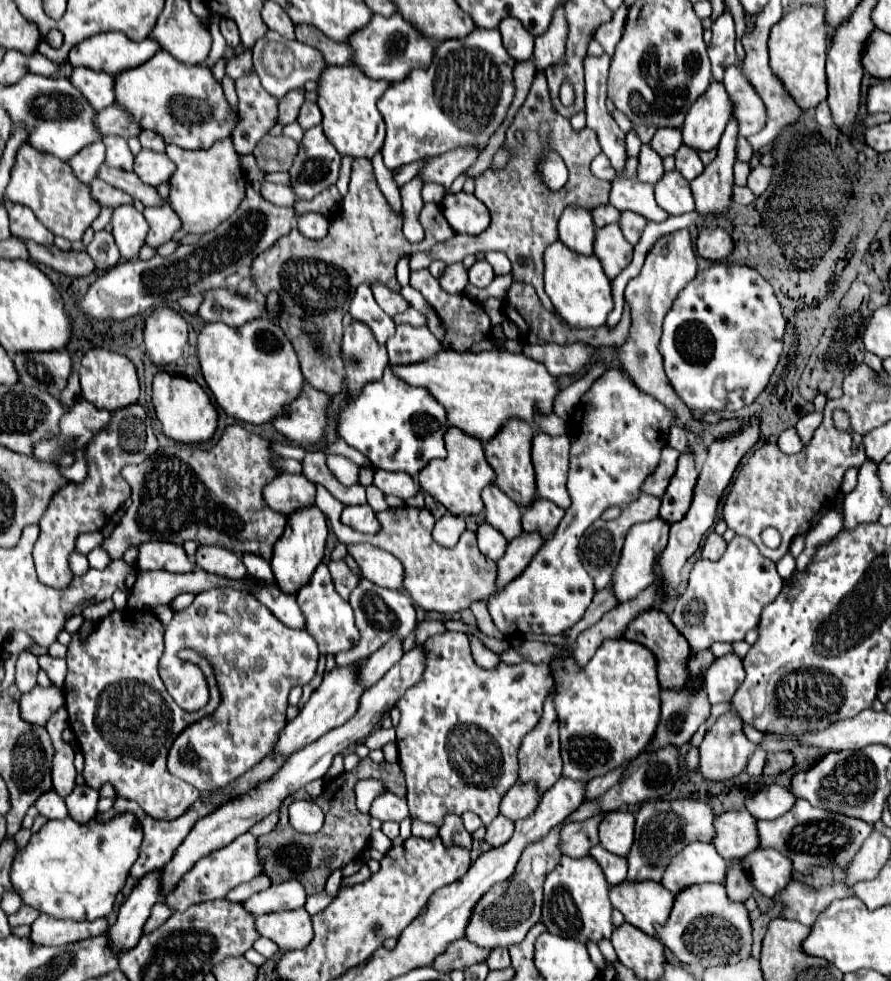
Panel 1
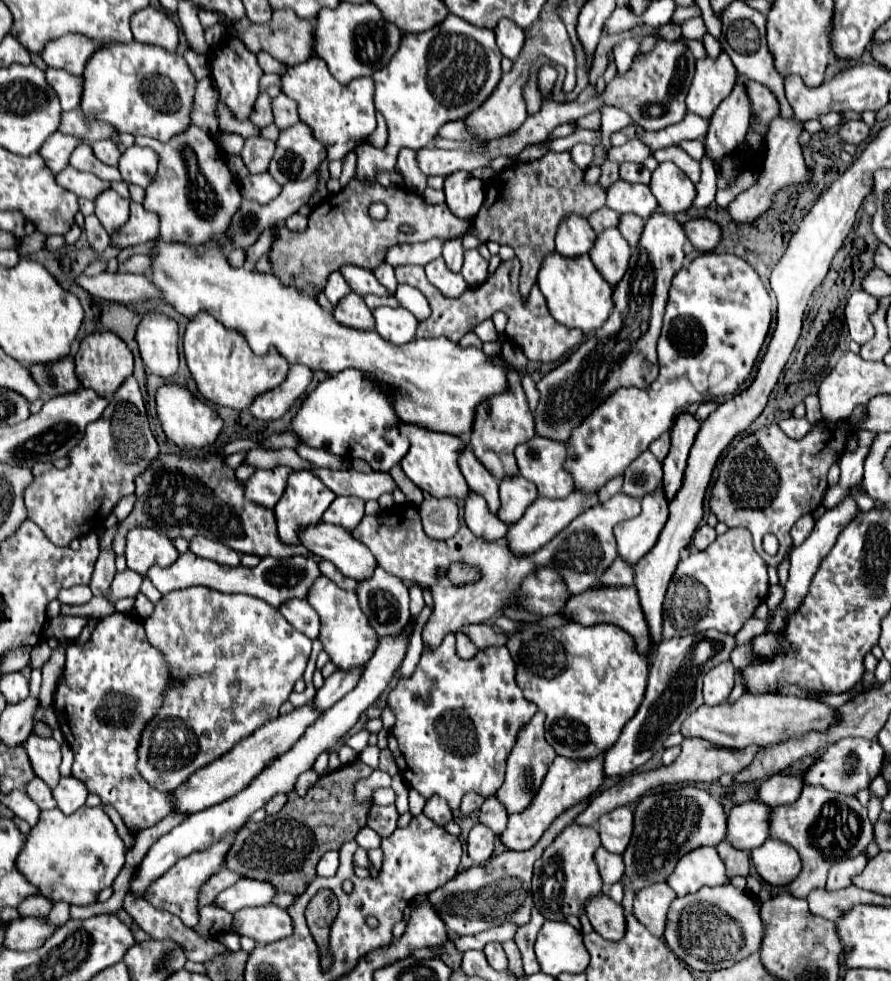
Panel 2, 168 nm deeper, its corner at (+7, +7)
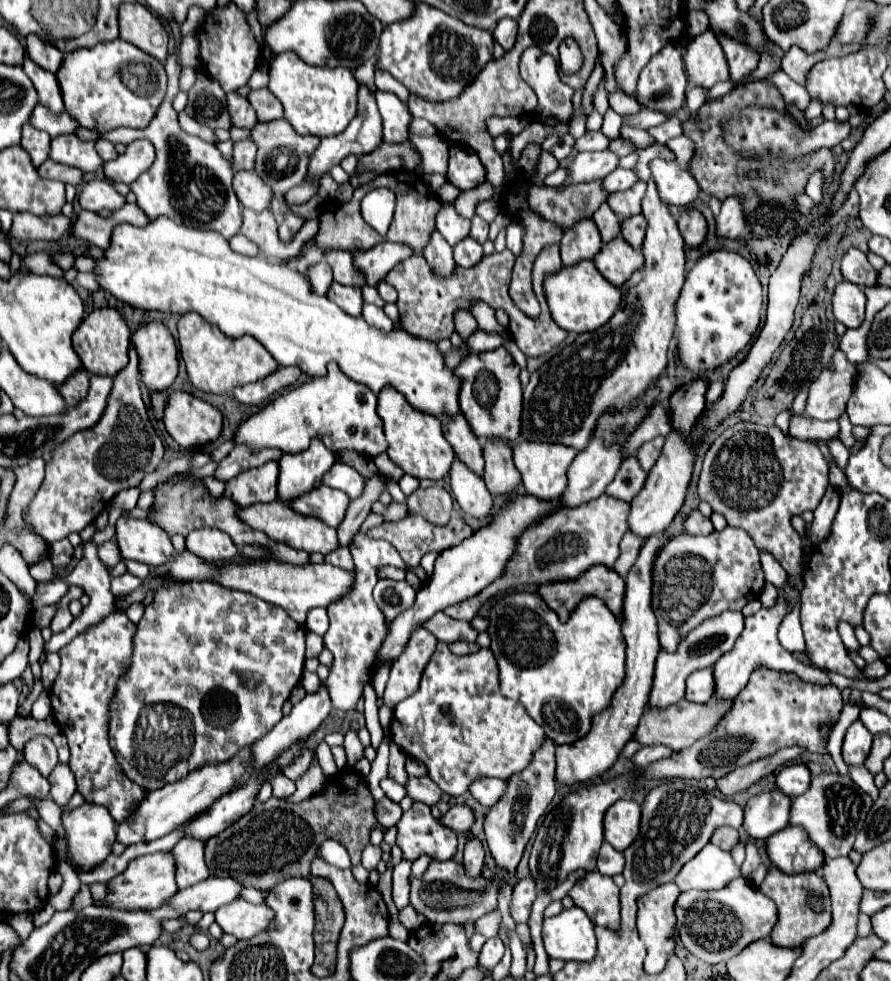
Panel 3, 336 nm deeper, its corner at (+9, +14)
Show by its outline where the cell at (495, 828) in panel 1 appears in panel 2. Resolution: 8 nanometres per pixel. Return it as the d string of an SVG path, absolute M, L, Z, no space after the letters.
M476 823L468 835L468 855L474 863L482 863L492 855L494 849L494 831L490 827L482 827L482 823Z

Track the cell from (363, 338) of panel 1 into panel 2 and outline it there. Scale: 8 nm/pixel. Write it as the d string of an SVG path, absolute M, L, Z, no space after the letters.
M350 293L344 297L334 311L334 319L346 327L358 329L358 331L374 331L374 315L364 303L364 299L356 293Z

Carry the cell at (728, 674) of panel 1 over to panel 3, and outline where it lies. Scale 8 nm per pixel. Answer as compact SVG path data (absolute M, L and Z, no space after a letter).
M712 668L696 670L696 672L692 672L692 676L688 676L686 700L696 702L696 704L704 704L704 702L708 702L712 698L712 694L714 694Z

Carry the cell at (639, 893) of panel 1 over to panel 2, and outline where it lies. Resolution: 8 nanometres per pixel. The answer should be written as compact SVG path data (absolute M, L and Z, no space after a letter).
M654 883L654 887L644 887L642 891L638 891L638 895L634 895L634 917L636 917L654 937L662 937L664 925L666 925L666 913L668 913L668 907L670 907L670 903L672 903L674 897L676 897L676 893L674 893L666 883Z

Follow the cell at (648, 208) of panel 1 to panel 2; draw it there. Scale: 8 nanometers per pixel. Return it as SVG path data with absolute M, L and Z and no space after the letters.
M618 179L608 187L606 207L614 209L618 215L636 213L642 219L648 219L658 209L658 203L648 185L628 183Z

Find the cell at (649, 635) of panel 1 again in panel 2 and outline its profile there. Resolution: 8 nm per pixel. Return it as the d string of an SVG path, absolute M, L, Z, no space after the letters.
M606 587L606 589L588 589L582 595L572 597L566 603L564 613L568 613L570 617L574 617L574 621L582 623L582 625L600 625L600 623L608 623L608 625L616 625L620 629L624 629L626 633L630 633L636 641L638 653L642 657L650 655L652 649L652 637L650 637L650 629L648 623L644 619L642 607L640 607L640 599L634 587Z

